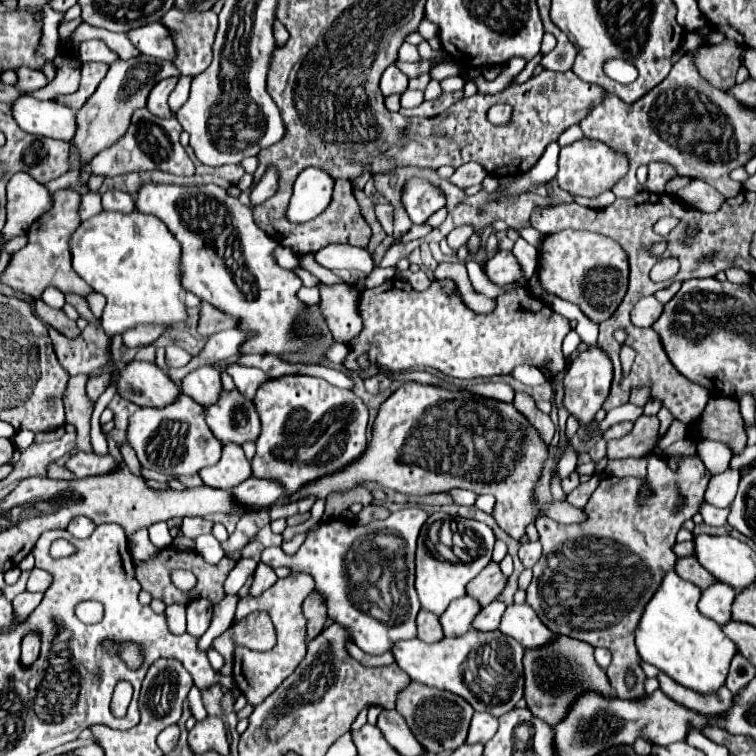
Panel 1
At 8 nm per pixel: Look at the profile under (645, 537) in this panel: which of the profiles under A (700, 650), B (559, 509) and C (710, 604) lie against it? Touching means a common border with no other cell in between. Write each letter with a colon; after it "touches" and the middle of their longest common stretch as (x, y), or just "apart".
A: touches (644, 611)
B: touches (564, 523)
C: apart

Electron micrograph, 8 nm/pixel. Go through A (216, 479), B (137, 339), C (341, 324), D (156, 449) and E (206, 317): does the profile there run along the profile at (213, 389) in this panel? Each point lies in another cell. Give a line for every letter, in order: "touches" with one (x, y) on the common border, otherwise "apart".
A: apart
B: apart
C: apart
D: touches (193, 400)
E: apart

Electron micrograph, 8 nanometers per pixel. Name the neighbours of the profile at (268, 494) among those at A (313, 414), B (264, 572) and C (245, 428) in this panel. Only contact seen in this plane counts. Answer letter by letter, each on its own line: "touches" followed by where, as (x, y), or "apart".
A: touches (273, 479)
B: apart
C: apart

